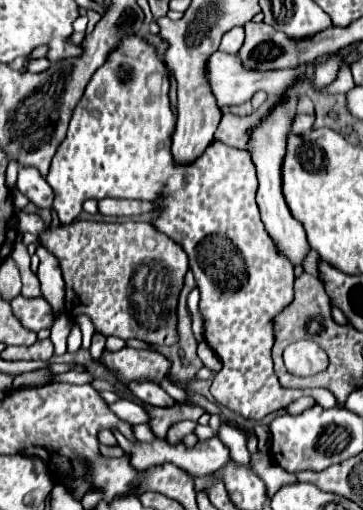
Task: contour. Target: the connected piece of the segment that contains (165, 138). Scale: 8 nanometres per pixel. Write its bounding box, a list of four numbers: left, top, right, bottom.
[47,35,337,419]

